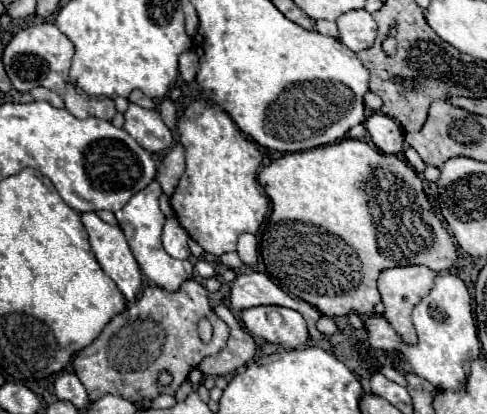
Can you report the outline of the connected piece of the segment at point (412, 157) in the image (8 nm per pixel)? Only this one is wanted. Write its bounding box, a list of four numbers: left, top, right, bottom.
[404,148,426,174]

